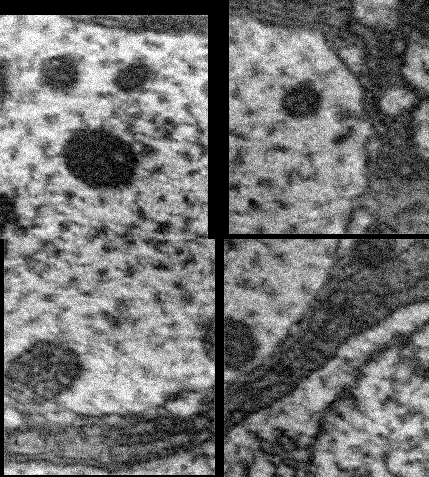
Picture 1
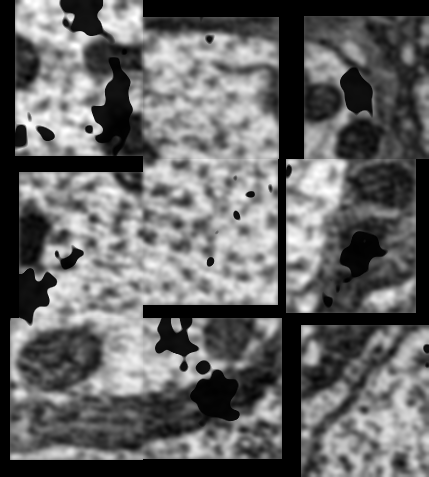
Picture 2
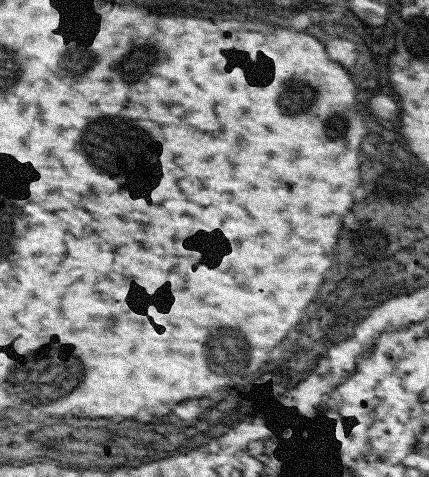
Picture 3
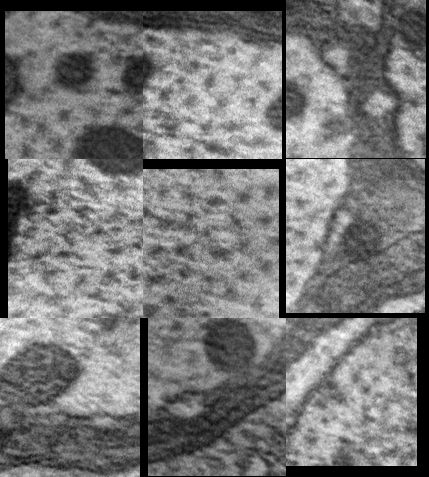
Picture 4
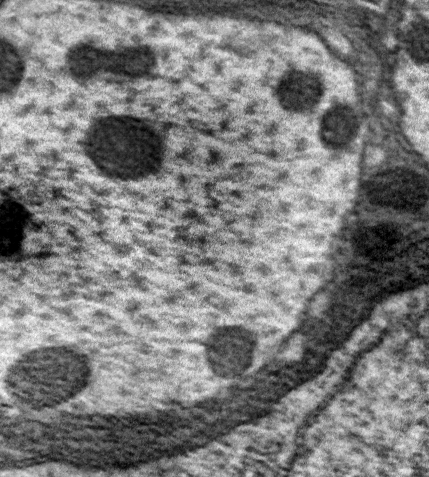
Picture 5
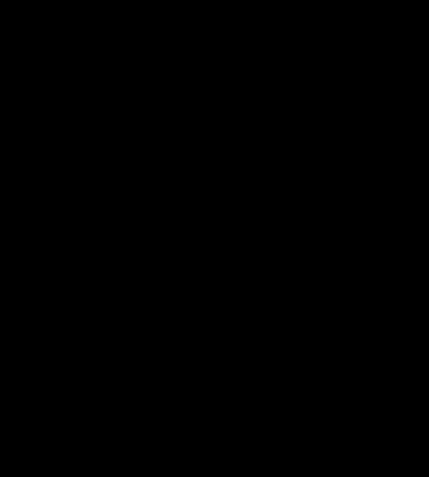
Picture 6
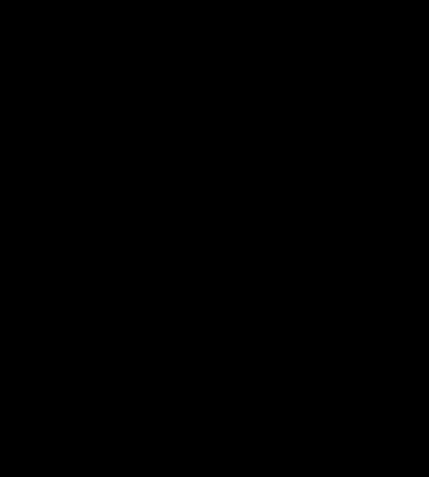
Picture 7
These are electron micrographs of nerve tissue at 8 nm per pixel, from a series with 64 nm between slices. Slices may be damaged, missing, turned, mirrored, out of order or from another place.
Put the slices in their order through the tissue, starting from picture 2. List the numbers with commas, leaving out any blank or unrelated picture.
2, 5, 3, 4, 1

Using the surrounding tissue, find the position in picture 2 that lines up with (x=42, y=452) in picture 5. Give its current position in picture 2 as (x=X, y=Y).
(x=51, y=434)

